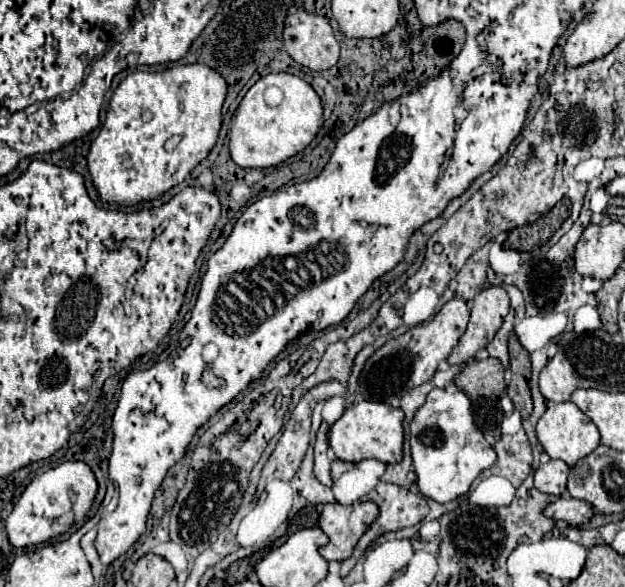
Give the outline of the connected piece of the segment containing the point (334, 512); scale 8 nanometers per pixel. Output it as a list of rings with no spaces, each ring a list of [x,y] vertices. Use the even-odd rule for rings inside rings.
[[[354,502],[350,506],[324,504],[318,524],[330,542],[320,548],[320,554],[328,562],[346,560],[376,516],[378,506],[374,502]]]

